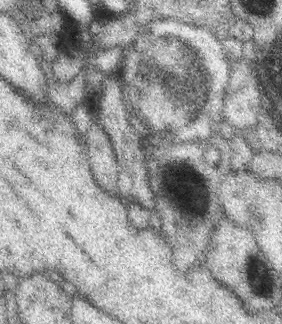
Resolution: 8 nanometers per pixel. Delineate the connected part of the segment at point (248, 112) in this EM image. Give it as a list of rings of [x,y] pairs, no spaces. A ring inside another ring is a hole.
[[[240,60],[230,64],[230,84],[222,109],[223,124],[230,126],[230,130],[239,132],[257,124],[259,116],[266,110],[260,86],[258,76],[254,76],[248,62]]]

